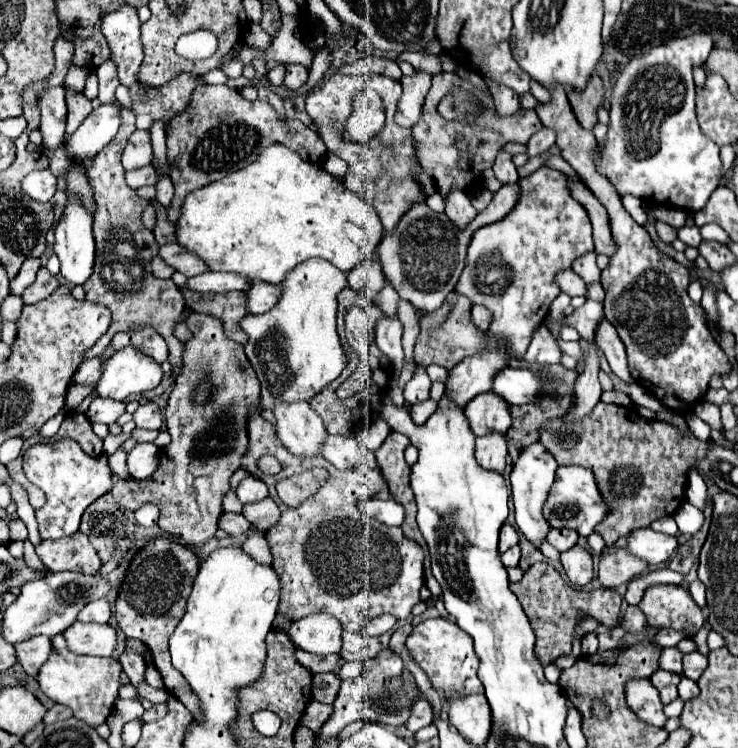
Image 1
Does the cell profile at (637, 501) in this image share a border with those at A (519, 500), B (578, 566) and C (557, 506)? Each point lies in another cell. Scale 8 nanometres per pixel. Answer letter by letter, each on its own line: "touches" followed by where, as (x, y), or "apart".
A: touches (549, 452)
B: apart
C: touches (601, 494)

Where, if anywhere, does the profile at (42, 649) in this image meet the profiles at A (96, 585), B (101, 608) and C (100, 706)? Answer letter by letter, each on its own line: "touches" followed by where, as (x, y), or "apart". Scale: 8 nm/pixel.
A: touches (32, 636)
B: apart
C: touches (47, 658)

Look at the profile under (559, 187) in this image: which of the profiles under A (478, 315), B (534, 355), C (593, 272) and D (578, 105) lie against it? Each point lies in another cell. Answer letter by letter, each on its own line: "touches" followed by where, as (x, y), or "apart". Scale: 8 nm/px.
A: touches (492, 318)
B: touches (531, 337)
C: touches (580, 256)
D: apart

